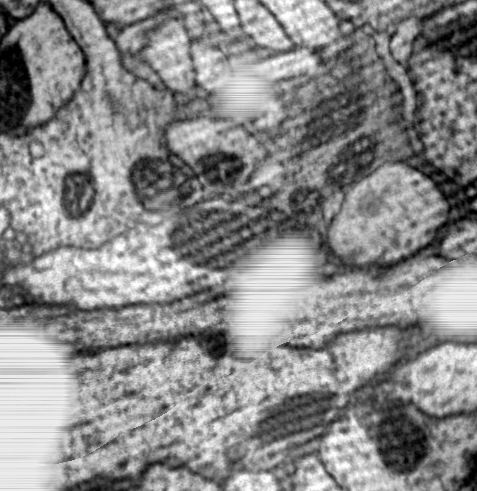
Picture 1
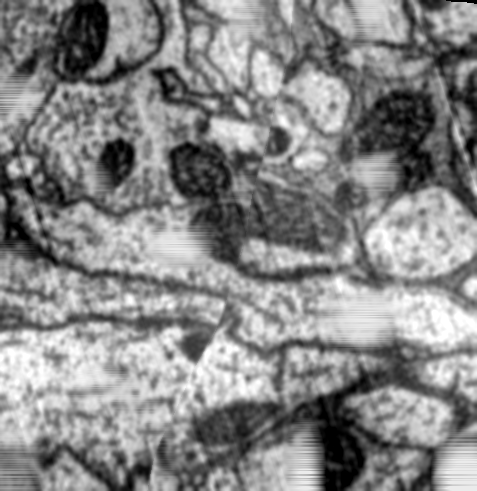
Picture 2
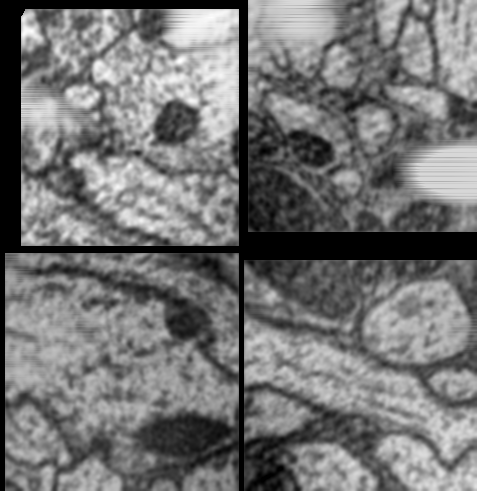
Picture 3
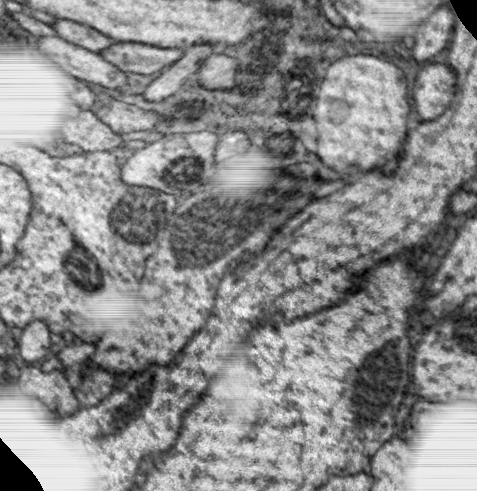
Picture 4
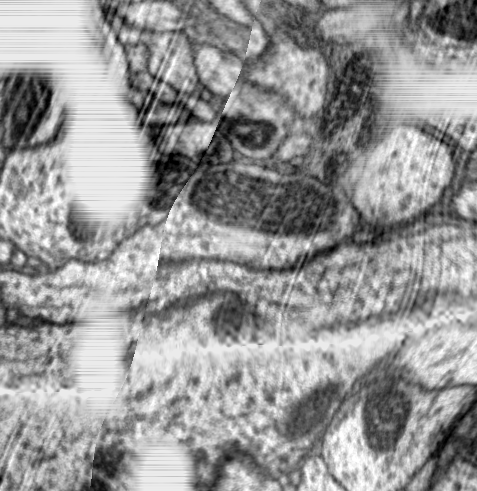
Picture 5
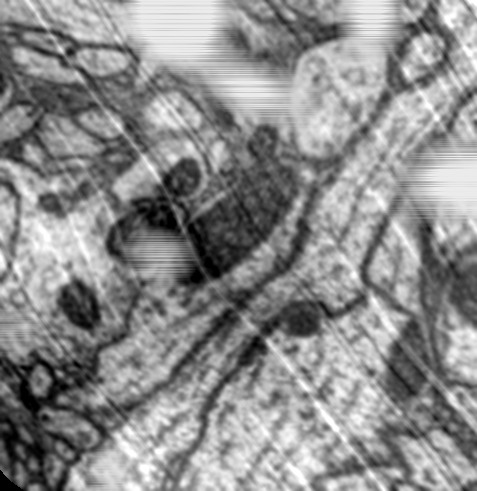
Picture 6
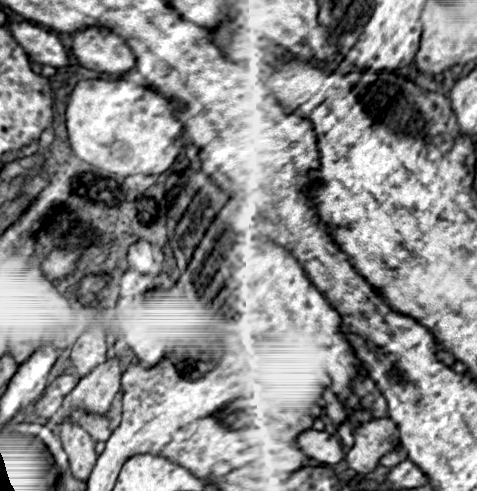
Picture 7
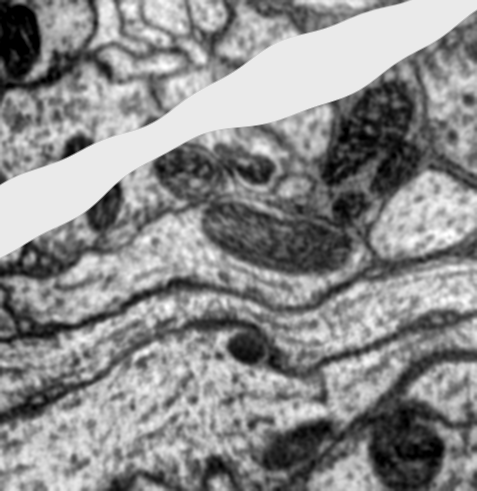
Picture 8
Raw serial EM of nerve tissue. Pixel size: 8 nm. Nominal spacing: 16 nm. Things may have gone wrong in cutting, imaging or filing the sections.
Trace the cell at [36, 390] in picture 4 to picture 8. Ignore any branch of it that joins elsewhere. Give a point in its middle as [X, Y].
[2, 323]

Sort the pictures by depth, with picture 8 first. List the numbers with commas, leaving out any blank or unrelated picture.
8, 5, 2, 6, 3, 1, 7, 4

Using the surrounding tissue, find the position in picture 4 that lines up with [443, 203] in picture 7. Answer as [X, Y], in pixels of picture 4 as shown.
[315, 449]

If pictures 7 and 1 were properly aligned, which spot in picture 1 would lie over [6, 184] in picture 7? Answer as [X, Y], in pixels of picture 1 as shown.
[400, 81]

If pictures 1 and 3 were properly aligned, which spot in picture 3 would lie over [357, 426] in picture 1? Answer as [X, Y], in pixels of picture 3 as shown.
[231, 469]

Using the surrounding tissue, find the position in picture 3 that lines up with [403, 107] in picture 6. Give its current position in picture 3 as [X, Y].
[403, 386]

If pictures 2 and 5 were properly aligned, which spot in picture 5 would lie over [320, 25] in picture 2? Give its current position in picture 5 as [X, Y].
[287, 6]

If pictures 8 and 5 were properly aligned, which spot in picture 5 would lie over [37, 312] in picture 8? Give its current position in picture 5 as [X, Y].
[28, 305]

